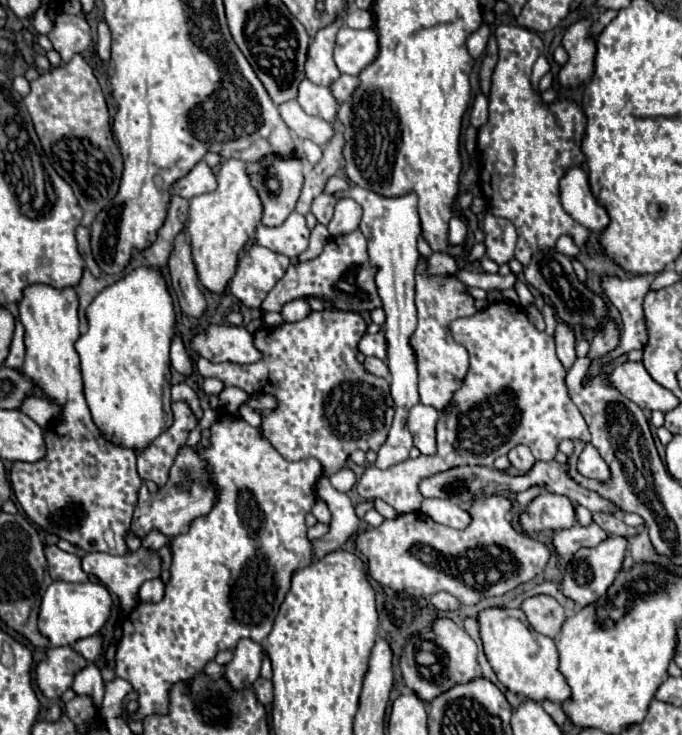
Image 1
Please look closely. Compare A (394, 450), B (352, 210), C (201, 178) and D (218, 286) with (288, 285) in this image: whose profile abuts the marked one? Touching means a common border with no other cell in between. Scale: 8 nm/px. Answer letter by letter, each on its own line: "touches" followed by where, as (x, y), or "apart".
A: touches (372, 267)
B: touches (345, 234)
C: apart
D: apart

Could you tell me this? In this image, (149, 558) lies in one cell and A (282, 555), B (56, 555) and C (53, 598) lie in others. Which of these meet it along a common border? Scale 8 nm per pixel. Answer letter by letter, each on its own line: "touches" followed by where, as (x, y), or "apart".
A: touches (131, 609)
B: touches (83, 570)
C: touches (101, 584)

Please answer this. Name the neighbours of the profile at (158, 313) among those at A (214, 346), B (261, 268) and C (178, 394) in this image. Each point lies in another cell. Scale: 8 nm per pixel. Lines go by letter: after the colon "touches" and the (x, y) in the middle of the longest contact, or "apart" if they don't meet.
A: apart
B: apart
C: touches (170, 394)

